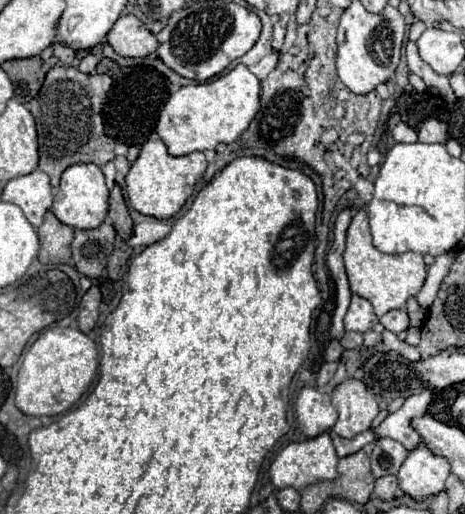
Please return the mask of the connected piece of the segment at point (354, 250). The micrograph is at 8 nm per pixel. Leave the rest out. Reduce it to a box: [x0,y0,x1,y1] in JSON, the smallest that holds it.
[344,210,426,318]

